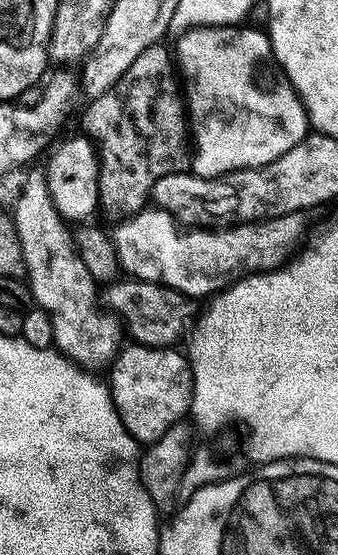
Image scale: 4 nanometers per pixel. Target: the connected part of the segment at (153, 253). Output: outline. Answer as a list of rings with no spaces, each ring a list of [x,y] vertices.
[[[150,208],[110,230],[111,242],[119,253],[119,268],[128,278],[164,285],[192,299],[207,299],[221,293],[248,273],[279,268],[296,252],[305,219],[303,213],[290,213],[216,229],[181,228],[180,222],[166,209]]]

